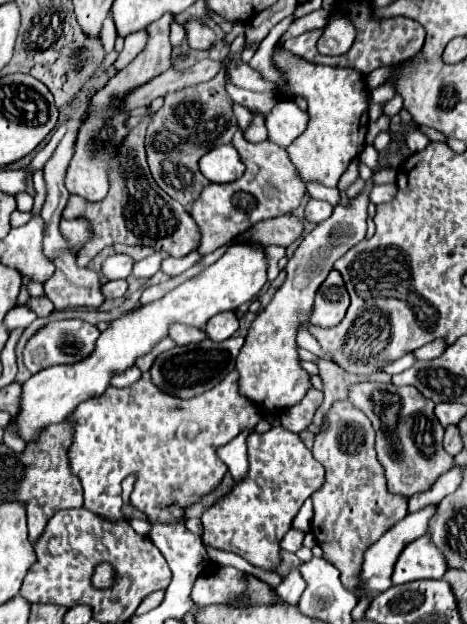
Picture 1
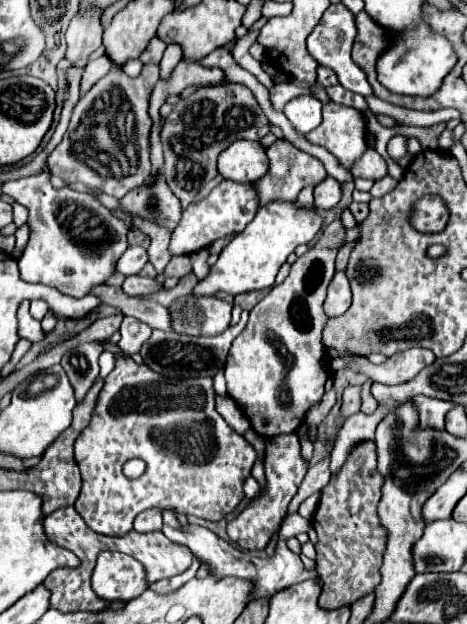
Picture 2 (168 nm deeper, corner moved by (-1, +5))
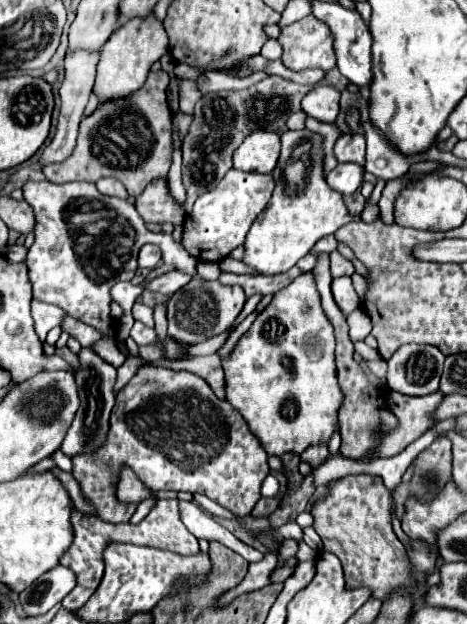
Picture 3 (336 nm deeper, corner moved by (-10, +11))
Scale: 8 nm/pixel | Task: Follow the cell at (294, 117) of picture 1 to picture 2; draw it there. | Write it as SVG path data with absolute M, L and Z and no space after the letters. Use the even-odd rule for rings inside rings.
M299 95L285 105L283 113L291 121L295 131L305 135L321 123L321 101L311 95Z

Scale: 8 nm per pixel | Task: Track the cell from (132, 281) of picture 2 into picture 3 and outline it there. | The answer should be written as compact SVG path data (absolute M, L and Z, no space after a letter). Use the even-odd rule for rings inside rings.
M172 271L172 273L166 273L166 275L158 277L158 279L154 279L152 283L148 283L148 289L172 295L172 293L176 293L178 289L182 289L190 281L192 281L192 275L182 273L182 271Z

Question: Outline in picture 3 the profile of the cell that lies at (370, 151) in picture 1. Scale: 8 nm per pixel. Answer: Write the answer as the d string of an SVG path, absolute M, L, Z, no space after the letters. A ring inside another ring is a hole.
M358 133L342 135L342 137L336 141L334 153L336 153L336 157L338 157L338 161L340 161L340 163L350 161L350 163L364 165L364 153L366 153L364 137L362 137L362 135L358 135Z

